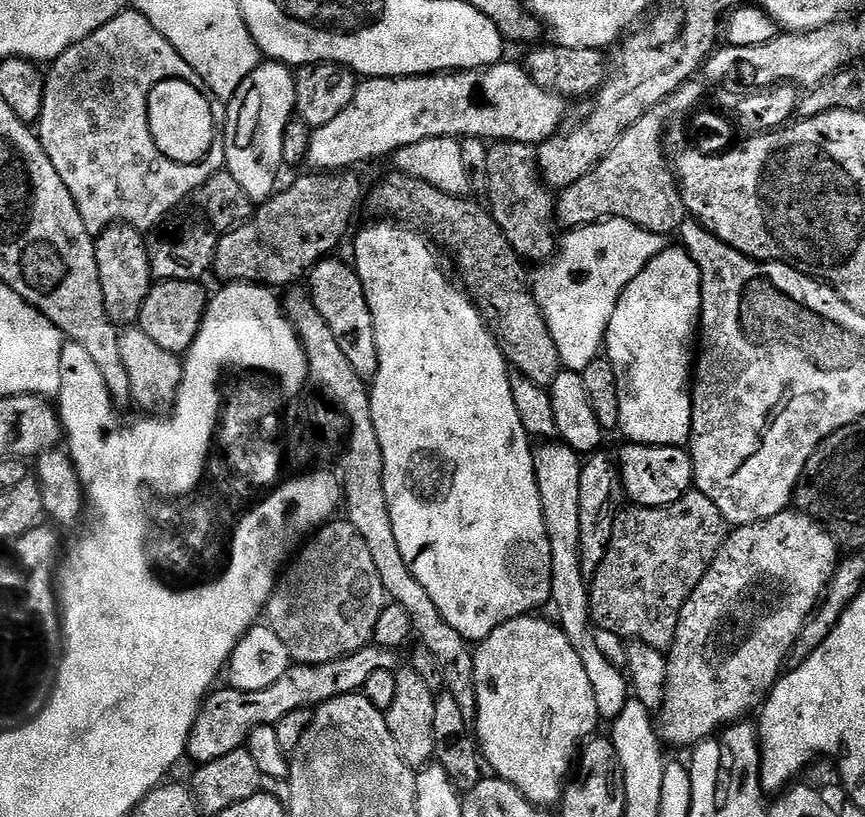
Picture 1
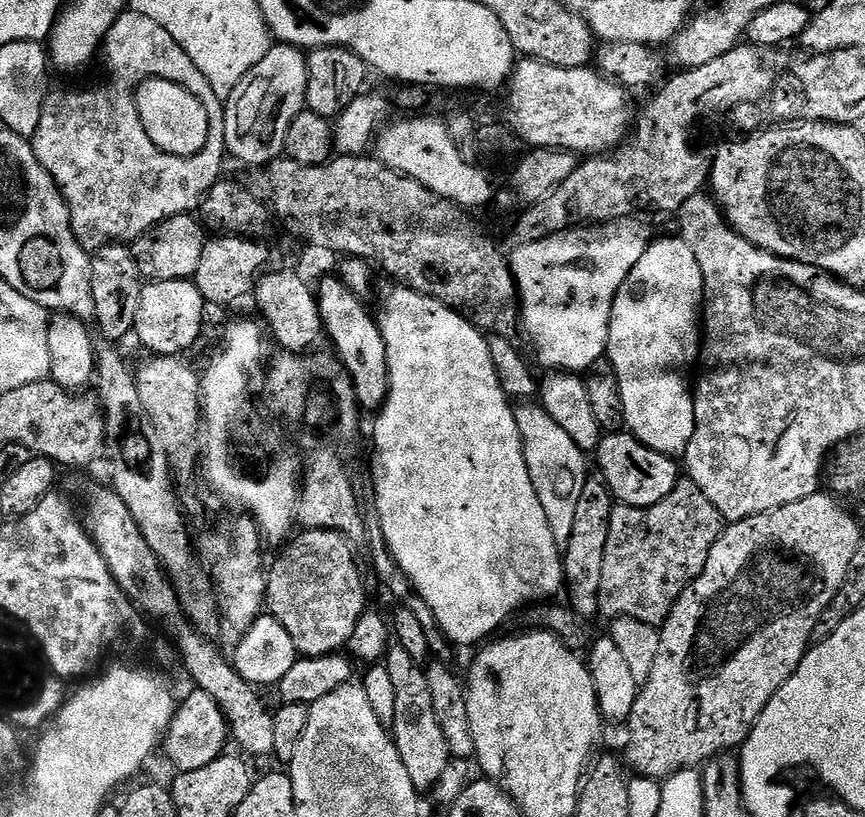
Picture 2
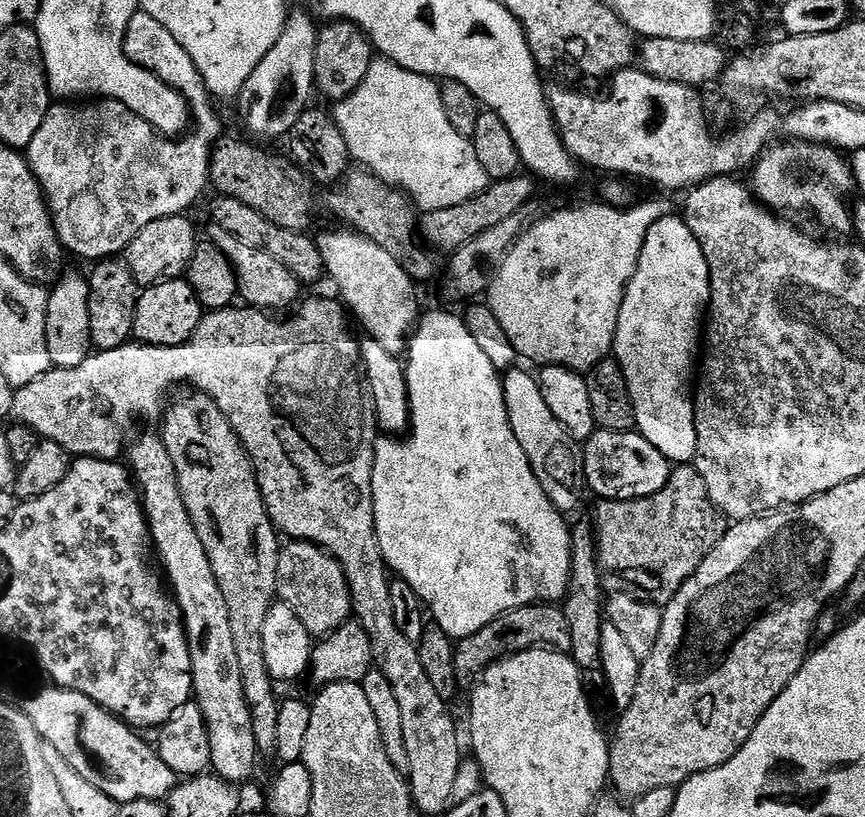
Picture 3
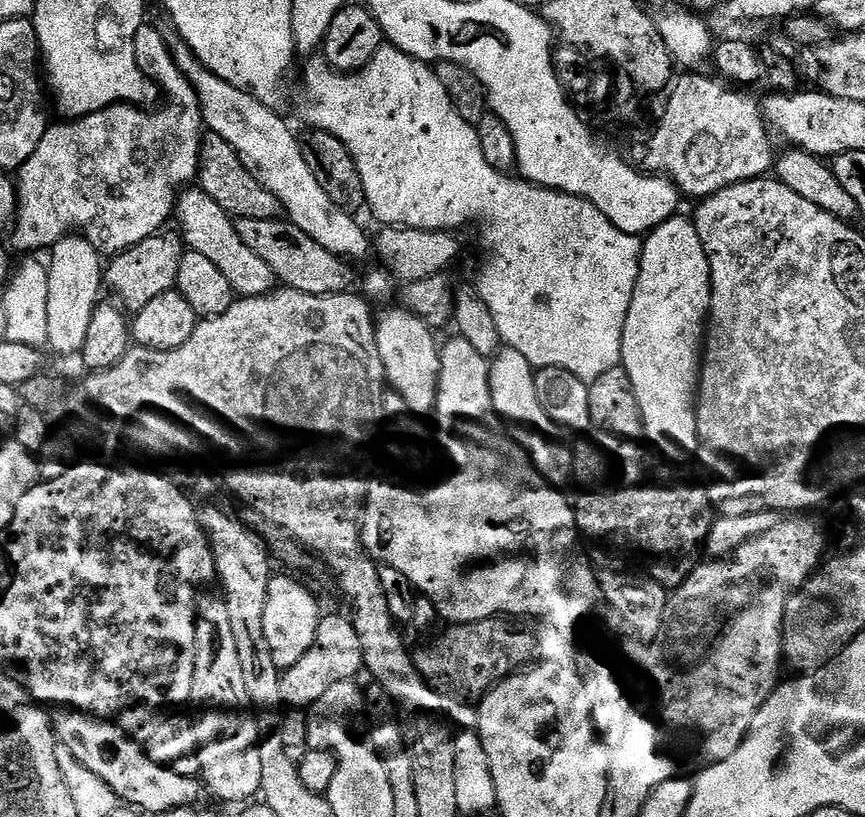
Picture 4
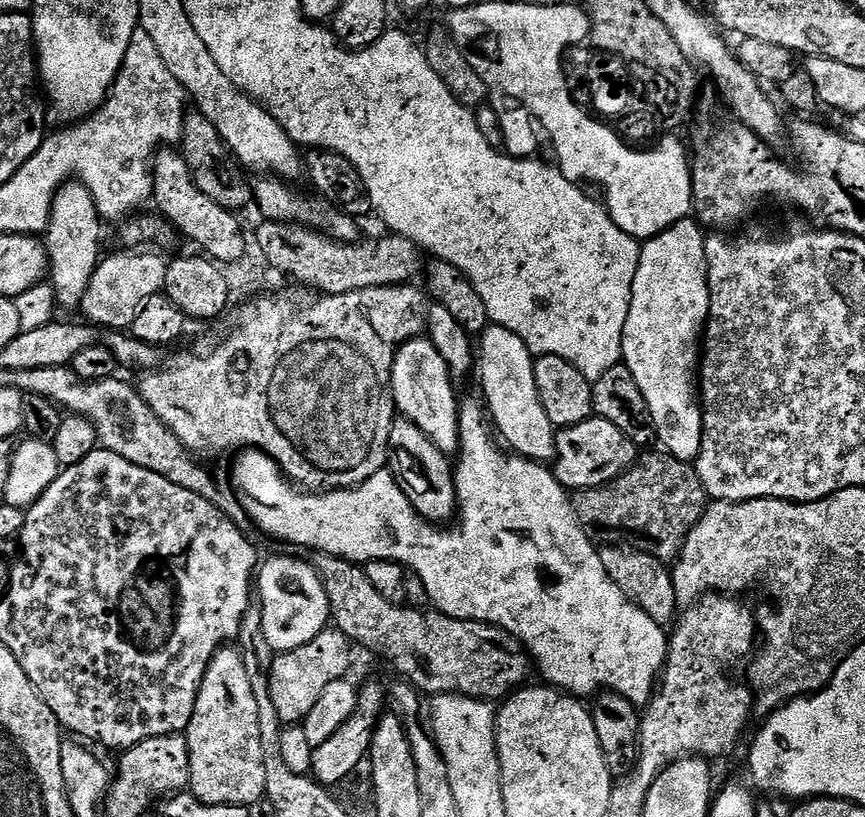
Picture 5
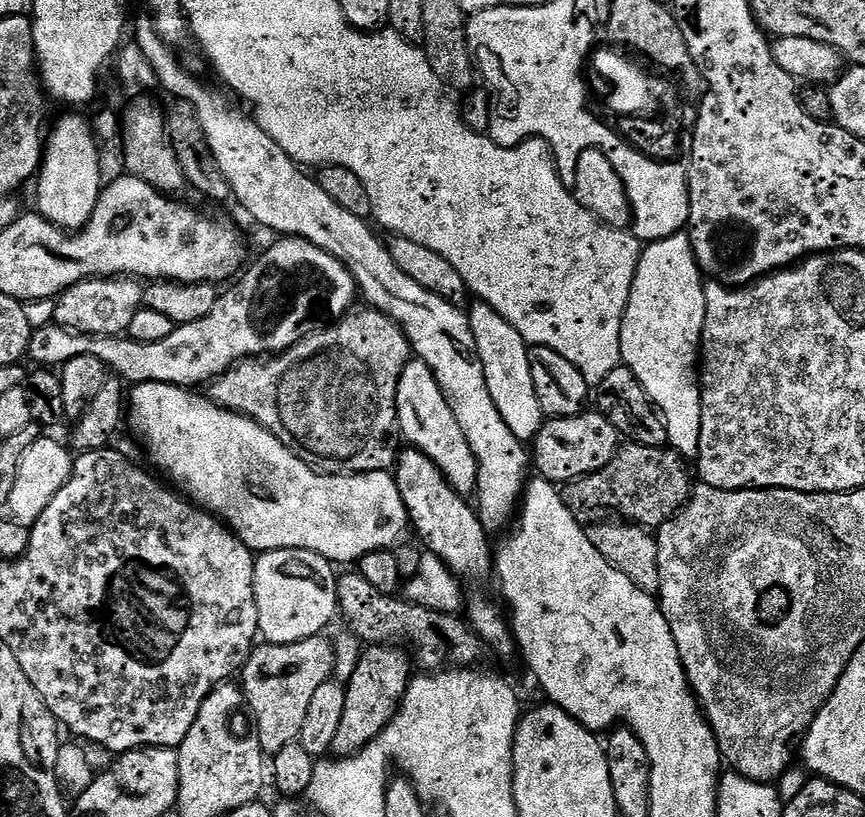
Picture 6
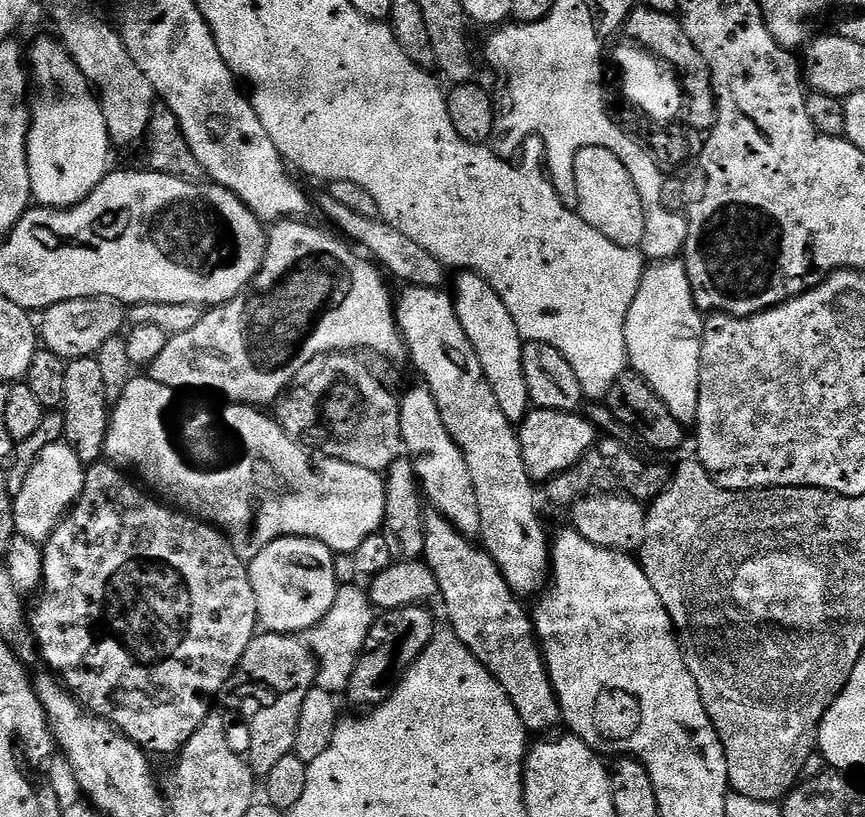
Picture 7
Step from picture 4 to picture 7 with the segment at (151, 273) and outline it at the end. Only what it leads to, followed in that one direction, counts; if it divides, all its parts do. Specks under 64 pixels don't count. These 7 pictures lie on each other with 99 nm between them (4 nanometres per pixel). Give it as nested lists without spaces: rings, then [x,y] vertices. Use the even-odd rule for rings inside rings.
[[[91,296],[90,298],[78,298],[77,300],[63,300],[54,306],[43,309],[41,320],[38,320],[38,336],[43,347],[58,355],[64,361],[77,360],[87,356],[95,356],[98,350],[102,350],[105,342],[110,338],[121,335],[126,328],[126,308],[119,300],[111,300],[108,296]]]

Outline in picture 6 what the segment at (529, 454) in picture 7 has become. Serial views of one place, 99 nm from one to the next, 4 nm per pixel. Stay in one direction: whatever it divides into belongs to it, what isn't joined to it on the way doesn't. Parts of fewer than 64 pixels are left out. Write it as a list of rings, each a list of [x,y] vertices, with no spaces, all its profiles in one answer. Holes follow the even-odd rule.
[[[585,410],[579,416],[553,416],[545,419],[540,433],[530,448],[530,456],[543,479],[563,486],[572,480],[602,470],[620,449],[622,437],[619,430],[604,415],[595,410]]]

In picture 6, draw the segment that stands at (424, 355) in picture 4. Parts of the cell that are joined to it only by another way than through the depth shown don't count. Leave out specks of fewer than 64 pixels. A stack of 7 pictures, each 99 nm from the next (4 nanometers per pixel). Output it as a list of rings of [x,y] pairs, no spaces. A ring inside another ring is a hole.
[[[411,359],[402,370],[402,378],[398,382],[396,395],[396,423],[401,437],[408,439],[407,443],[418,449],[454,486],[459,496],[471,497],[478,482],[478,462],[474,458],[474,450],[470,450],[470,442],[466,442],[466,434],[458,426],[454,413],[451,412],[442,390],[438,386],[438,378],[426,362]]]

